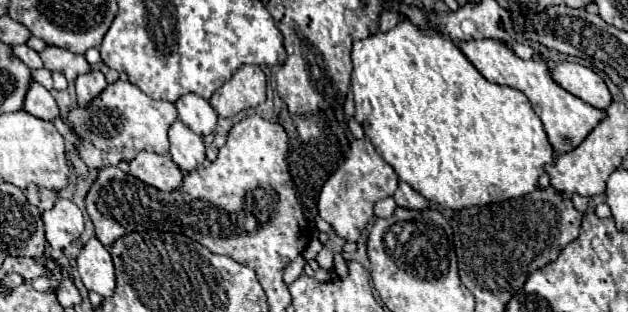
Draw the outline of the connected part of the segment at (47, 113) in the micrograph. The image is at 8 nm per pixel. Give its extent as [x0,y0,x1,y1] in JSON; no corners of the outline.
[24,82,58,120]

